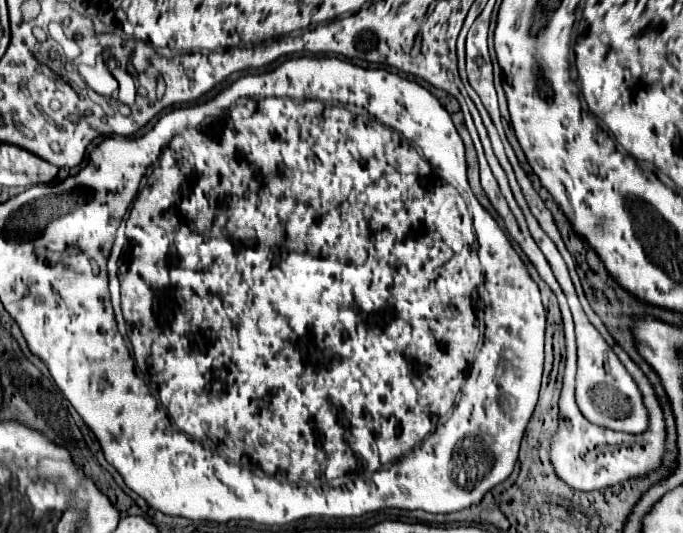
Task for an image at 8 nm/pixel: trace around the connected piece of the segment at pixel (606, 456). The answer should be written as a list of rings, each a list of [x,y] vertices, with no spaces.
[[[523,233],[523,243],[521,243],[523,253],[531,259],[535,265],[539,277],[551,287],[551,291],[557,295],[561,313],[563,313],[563,323],[565,323],[565,339],[567,339],[567,367],[565,367],[565,379],[563,379],[563,391],[561,391],[561,423],[559,431],[555,433],[551,441],[551,461],[555,467],[555,473],[573,489],[579,491],[593,491],[593,489],[603,489],[611,487],[615,483],[627,481],[627,479],[641,479],[647,477],[651,471],[661,467],[663,455],[665,455],[665,437],[667,429],[665,423],[655,423],[649,425],[649,431],[643,435],[631,435],[619,431],[609,431],[605,427],[583,427],[583,415],[575,407],[575,373],[577,373],[577,343],[575,343],[575,331],[573,331],[573,317],[567,305],[567,299],[553,277],[553,271],[543,257],[541,249],[535,245],[533,237],[529,233]]]

